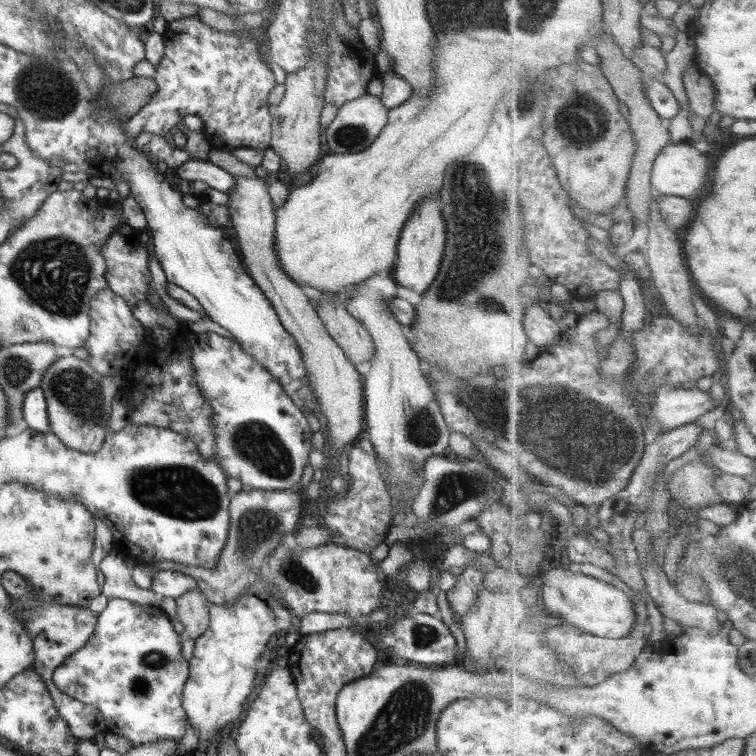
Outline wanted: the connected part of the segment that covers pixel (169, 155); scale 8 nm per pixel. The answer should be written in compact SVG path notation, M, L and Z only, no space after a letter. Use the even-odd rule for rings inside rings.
M140 132L140 136L134 140L134 145L144 156L152 158L152 162L166 162L167 168L176 169L180 164L192 159L186 150L175 148L169 137L158 136L154 132Z

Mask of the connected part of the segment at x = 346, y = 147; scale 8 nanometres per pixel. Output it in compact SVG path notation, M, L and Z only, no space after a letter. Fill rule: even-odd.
M371 94L342 104L330 122L330 126L325 128L325 150L336 154L358 154L358 152L366 150L388 124L388 112L389 108L382 104L380 98Z

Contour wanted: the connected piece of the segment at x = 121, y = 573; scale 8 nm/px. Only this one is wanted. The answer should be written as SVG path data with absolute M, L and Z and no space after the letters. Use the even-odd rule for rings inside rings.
M119 548L111 550L101 561L98 570L105 576L101 593L109 599L120 598L136 604L160 606L161 597L152 589L139 588L131 577L132 567Z

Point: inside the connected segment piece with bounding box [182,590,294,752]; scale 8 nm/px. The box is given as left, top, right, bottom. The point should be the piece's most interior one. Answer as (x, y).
(222, 670)

